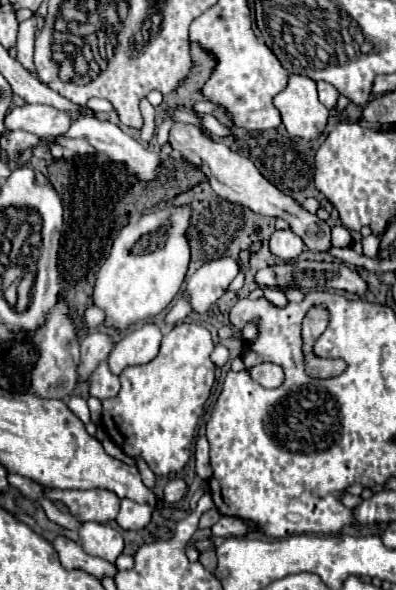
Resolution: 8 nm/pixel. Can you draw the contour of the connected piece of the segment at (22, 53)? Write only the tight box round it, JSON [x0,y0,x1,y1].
[17,16,37,74]

